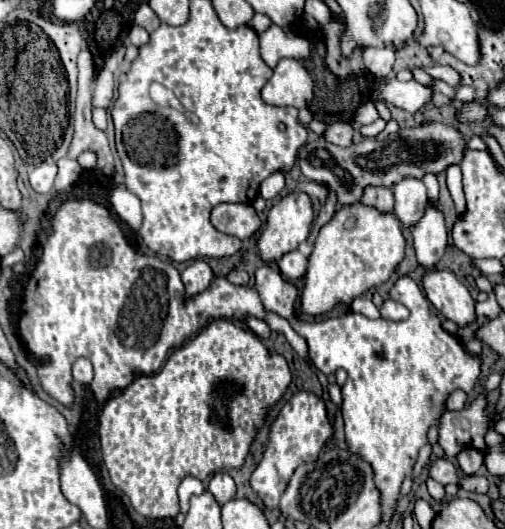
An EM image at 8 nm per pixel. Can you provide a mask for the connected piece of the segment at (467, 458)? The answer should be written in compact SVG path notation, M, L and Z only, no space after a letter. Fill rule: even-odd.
M465 448L463 452L459 452L459 456L457 456L457 462L459 462L459 468L467 474L467 476L471 476L471 474L475 474L481 466L483 466L483 450L479 450L479 448Z

